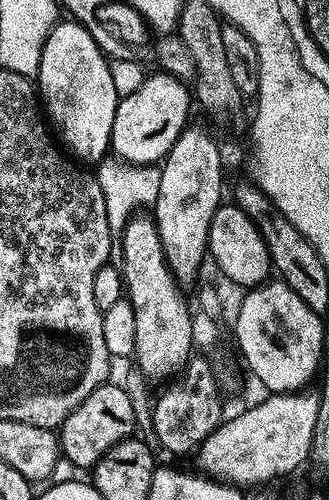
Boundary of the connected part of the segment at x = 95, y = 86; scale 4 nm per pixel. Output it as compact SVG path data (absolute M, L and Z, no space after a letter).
M58 23L50 34L42 52L37 82L42 101L50 121L59 128L58 135L69 146L68 151L87 166L100 165L110 153L112 130L121 97L115 88L112 65L103 56L90 32L77 24Z

